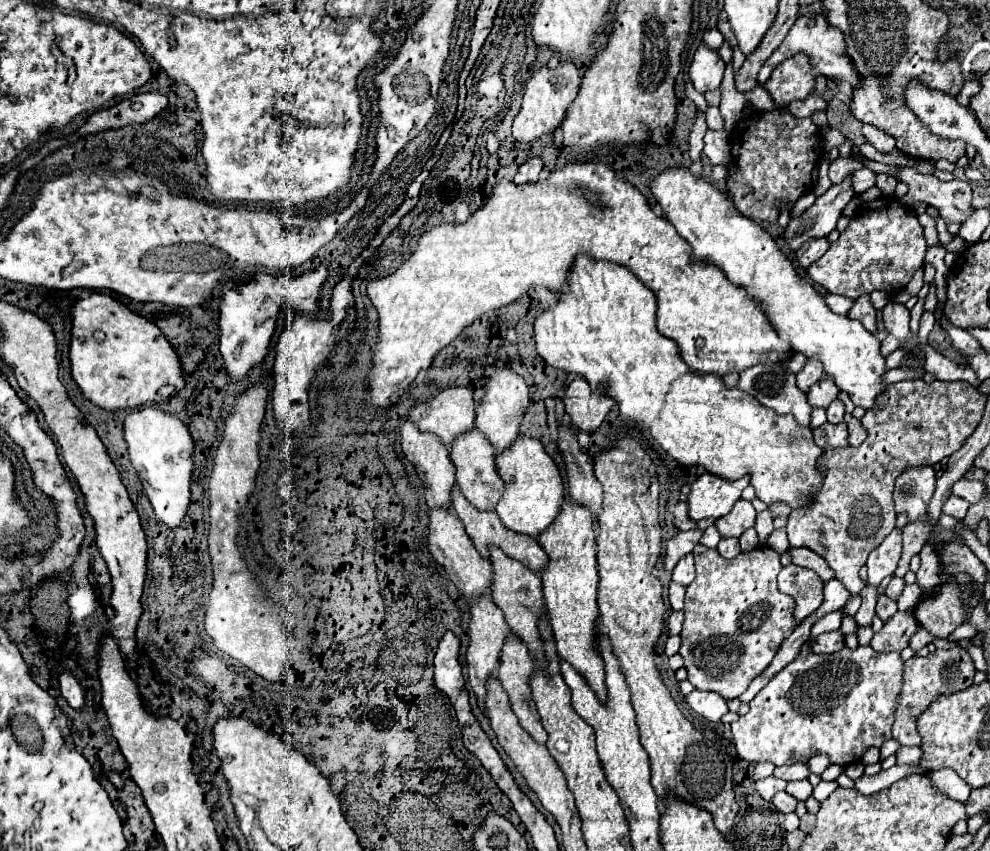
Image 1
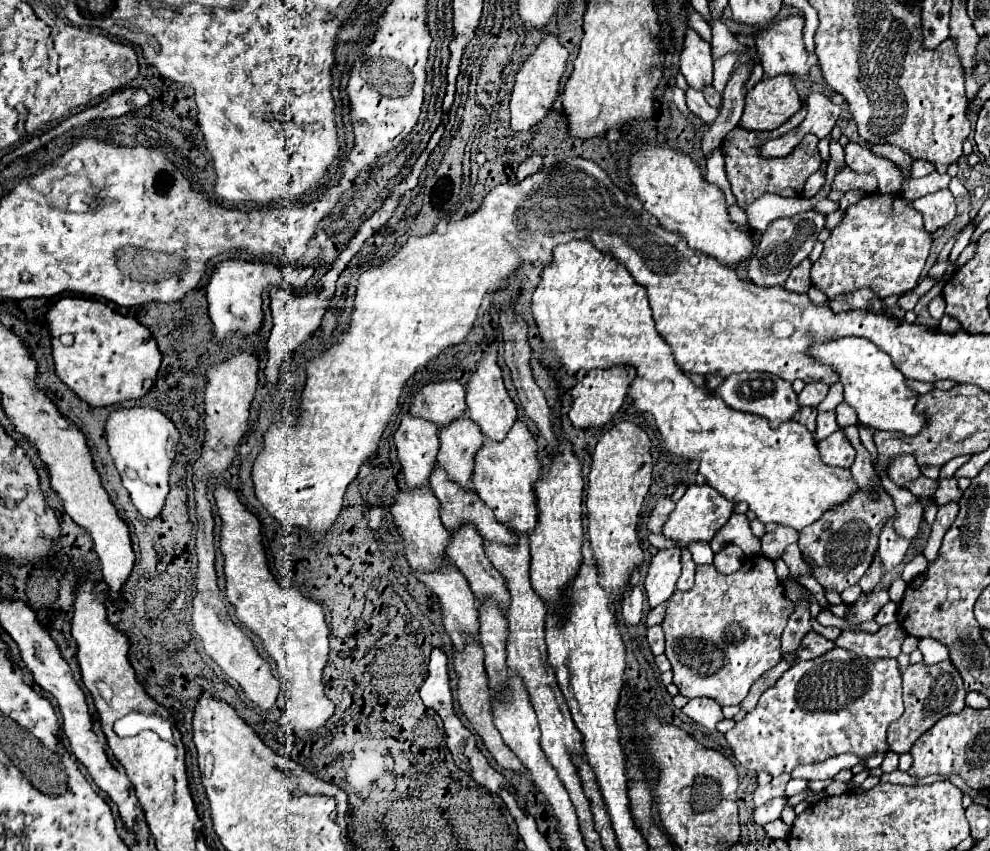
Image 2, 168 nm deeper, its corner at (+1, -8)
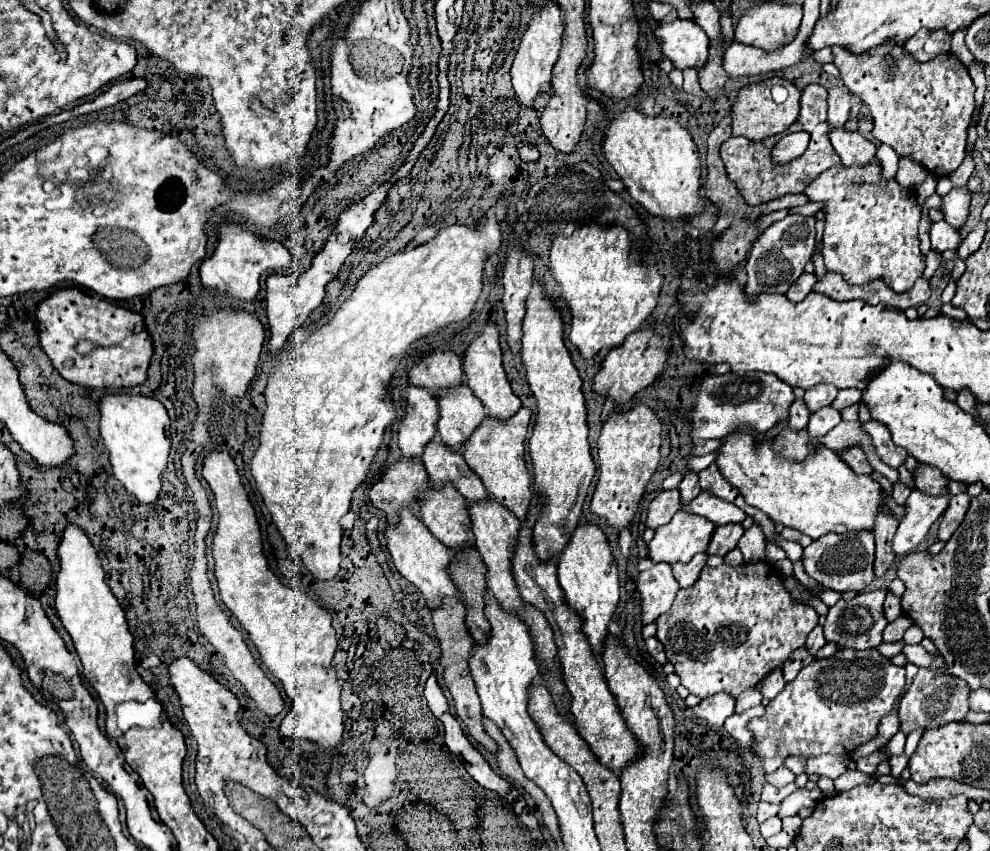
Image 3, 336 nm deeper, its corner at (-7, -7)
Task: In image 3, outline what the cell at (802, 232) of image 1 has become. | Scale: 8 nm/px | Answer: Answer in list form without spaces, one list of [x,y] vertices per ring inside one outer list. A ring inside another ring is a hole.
[[[787,215],[785,219],[769,225],[763,235],[755,241],[745,271],[747,283],[745,293],[749,301],[755,301],[761,293],[787,293],[793,281],[799,279],[803,273],[805,263],[811,259],[815,245],[815,217],[801,217],[801,215]]]

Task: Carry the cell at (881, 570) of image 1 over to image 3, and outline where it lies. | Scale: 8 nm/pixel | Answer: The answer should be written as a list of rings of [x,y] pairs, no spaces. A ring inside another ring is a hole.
[[[917,489],[911,491],[907,497],[907,513],[897,527],[893,539],[893,551],[897,555],[905,555],[917,549],[917,545],[927,535],[929,527],[945,513],[949,507],[949,495],[931,497]]]

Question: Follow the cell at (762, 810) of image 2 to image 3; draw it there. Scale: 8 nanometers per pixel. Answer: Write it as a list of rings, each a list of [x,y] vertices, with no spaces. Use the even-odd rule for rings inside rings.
[[[759,803],[759,809],[757,809],[757,821],[759,823],[763,823],[765,819],[769,819],[769,817],[773,817],[773,815],[777,815],[777,811],[779,811],[779,805],[773,805],[773,803]]]

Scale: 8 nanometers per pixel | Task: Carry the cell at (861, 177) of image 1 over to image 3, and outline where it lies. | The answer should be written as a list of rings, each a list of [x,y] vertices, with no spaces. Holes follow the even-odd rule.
[[[805,203],[805,205],[799,205],[799,207],[791,207],[789,209],[789,213],[791,215],[815,215],[817,211],[821,209],[821,205],[819,203]]]

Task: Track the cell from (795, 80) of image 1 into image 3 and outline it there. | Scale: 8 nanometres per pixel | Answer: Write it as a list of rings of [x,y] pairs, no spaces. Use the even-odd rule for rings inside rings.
[[[773,77],[769,81],[757,83],[757,85],[743,87],[739,91],[733,107],[731,107],[733,137],[739,137],[741,135],[741,137],[747,137],[749,141],[761,141],[765,137],[783,133],[791,123],[797,121],[797,115],[799,115],[799,97],[801,97],[801,93],[797,91],[797,87],[793,83],[789,83],[787,79],[779,79],[779,77]],[[773,85],[783,85],[789,91],[789,97],[783,103],[779,103],[779,105],[771,99]]]

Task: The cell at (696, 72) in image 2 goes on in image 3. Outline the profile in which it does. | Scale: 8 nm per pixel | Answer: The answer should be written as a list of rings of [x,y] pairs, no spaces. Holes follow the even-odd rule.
[[[675,19],[671,23],[661,23],[655,33],[659,41],[661,53],[671,59],[671,63],[677,69],[699,69],[707,61],[707,49],[709,49],[709,37],[697,23]]]

